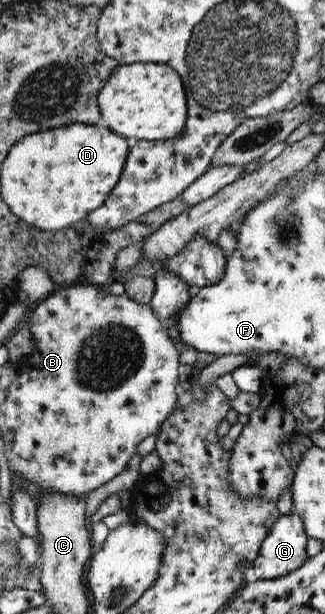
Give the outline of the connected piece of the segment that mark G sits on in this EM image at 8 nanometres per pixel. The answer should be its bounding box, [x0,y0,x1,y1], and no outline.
[246,513,308,582]

